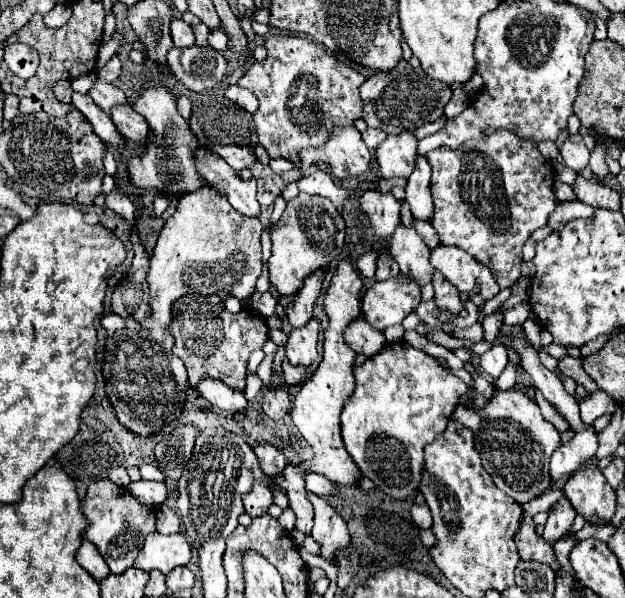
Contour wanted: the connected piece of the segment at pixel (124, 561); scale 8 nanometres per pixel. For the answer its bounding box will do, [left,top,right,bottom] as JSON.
[81,479,155,575]

